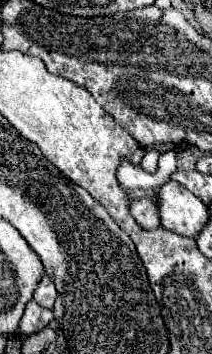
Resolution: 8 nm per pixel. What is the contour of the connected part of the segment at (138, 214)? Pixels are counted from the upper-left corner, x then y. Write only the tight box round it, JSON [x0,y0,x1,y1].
[129,197,159,229]

